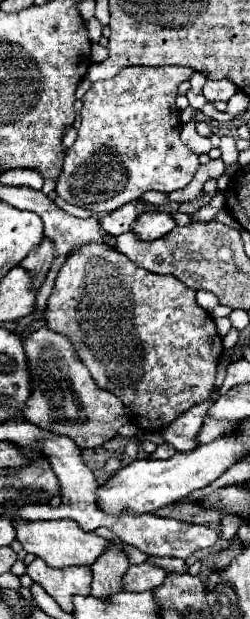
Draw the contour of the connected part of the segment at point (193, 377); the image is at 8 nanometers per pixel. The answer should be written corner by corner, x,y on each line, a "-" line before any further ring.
84,244
76,250
72,250
64,262
64,266
58,270
58,278
56,278
56,286
48,298
48,308
46,308
46,322
52,330
68,336
72,340
72,344
76,346
76,352
80,356
80,360
86,364
86,368
90,370
92,378
96,380
96,384
104,390
114,392
126,406
126,410
130,412
130,422
134,422
138,428
142,430
150,430
150,432
162,432
170,422
174,422
180,414
184,414
186,410
190,410
194,404
204,402
210,396
212,384
214,384
214,376
216,376
216,366
218,366
218,358
222,354
222,338
216,332
214,320
212,316
200,308
196,304
196,292
188,286
184,286
180,280
176,280
174,276
162,276
162,274
152,274
144,268
138,268
134,262
130,262
126,256
122,256
118,250
114,248
106,248
104,244

